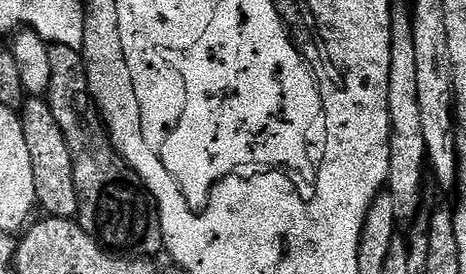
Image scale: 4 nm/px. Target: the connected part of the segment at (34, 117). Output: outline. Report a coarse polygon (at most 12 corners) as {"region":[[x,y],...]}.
{"region":[[25,99],[36,203],[75,217],[70,146],[47,99]]}

